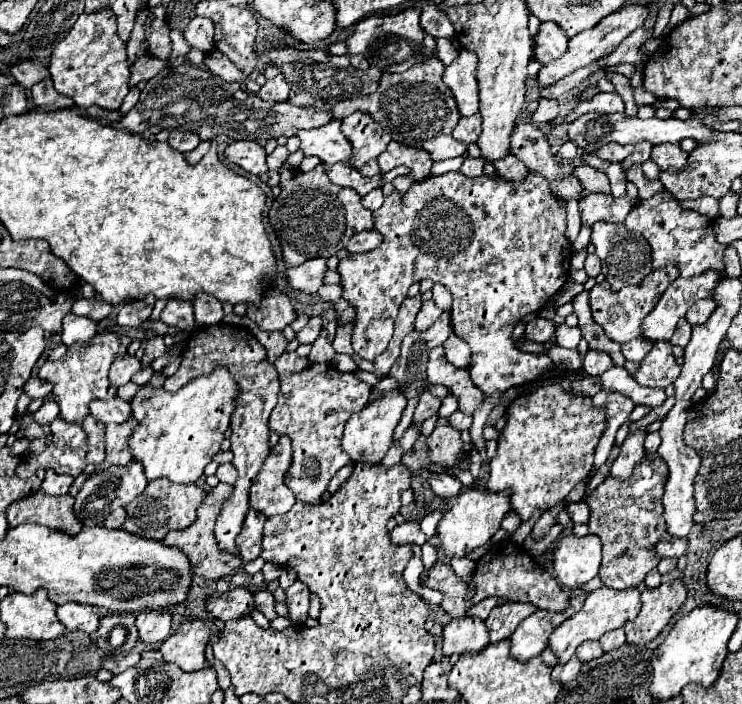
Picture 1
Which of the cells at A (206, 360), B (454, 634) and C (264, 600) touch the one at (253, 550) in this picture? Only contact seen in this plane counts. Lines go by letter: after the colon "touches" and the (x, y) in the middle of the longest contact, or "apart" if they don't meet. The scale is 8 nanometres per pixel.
A: touches (239, 531)
B: apart
C: apart

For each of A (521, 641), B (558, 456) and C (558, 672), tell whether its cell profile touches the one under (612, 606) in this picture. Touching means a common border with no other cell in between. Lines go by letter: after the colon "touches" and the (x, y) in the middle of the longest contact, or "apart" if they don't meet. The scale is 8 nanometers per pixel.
A: touches (566, 619)
B: apart
C: touches (567, 660)

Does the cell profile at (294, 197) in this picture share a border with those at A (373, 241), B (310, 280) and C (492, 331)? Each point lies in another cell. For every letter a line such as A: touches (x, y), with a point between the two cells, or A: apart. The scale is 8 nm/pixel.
A: touches (357, 233)
B: touches (307, 259)
C: touches (372, 220)

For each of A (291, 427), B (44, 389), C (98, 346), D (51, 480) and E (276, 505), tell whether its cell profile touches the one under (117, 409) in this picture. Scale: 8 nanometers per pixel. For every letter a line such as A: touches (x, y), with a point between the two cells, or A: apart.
A: apart
B: apart
C: touches (99, 399)
D: apart
E: apart

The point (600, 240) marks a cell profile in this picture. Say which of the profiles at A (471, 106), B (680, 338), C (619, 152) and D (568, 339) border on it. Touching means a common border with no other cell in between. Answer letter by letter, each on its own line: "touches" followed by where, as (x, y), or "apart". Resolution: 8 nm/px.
A: apart
B: apart
C: apart
D: apart

